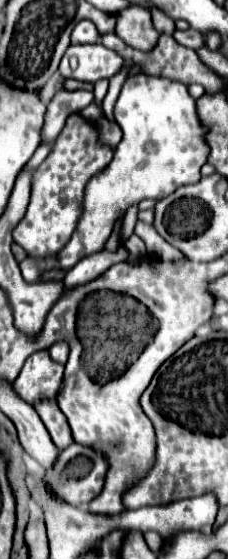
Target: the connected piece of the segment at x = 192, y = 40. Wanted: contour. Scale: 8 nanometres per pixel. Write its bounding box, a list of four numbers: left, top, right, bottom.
[173,28,205,50]

